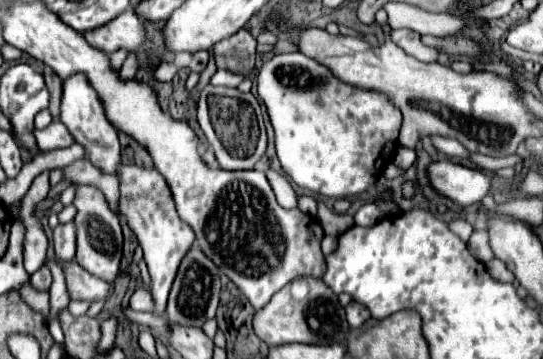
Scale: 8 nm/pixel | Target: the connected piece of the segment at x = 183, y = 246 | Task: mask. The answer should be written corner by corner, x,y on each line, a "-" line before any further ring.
127,164
127,166
119,166
117,176
119,176
119,184
121,184
119,210
125,216
129,228
137,234
137,240
143,248
143,258
145,258
145,264
147,264
149,274
153,278
151,294
153,294
155,306
157,306
155,314
159,316
165,312
167,296
169,296
173,278
177,274
179,262
183,260
183,256
191,248
195,234
193,234
191,226
179,218
175,204
173,204
173,198
171,198
171,190
167,188
163,176
157,170

